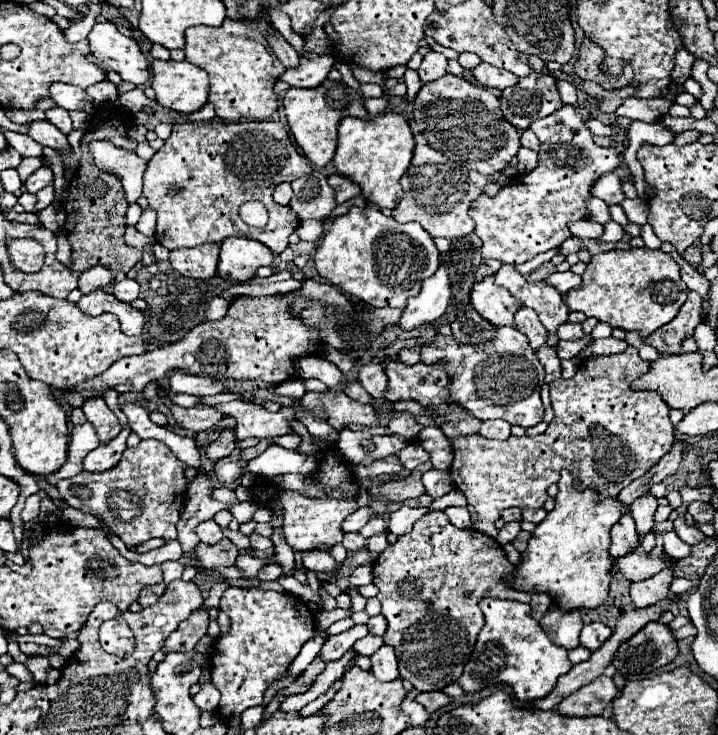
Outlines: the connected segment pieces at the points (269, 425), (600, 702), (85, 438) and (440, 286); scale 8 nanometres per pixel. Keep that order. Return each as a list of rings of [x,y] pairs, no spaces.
[[[246,400],[218,404],[216,408],[222,408],[222,412],[226,412],[238,420],[238,438],[248,438],[248,436],[260,438],[258,446],[242,450],[244,460],[250,460],[250,458],[262,454],[270,446],[270,440],[274,436],[292,432],[288,420],[296,416],[292,408],[280,408],[278,412],[268,412],[264,406],[252,404]]]
[[[598,676],[588,686],[582,686],[578,692],[566,696],[558,706],[556,712],[562,716],[602,716],[604,708],[618,696],[618,688],[614,686],[612,678]]]
[[[82,424],[78,428],[72,430],[70,434],[70,448],[68,448],[68,462],[64,464],[62,470],[58,470],[58,474],[50,474],[46,480],[58,484],[64,478],[72,478],[76,476],[82,468],[84,456],[86,452],[92,452],[94,448],[98,448],[98,436],[94,436],[94,426],[92,424]]]
[[[440,266],[432,278],[424,280],[420,294],[408,300],[398,322],[400,330],[408,332],[420,326],[434,324],[444,316],[448,302],[450,302],[450,276],[446,276],[446,268]]]

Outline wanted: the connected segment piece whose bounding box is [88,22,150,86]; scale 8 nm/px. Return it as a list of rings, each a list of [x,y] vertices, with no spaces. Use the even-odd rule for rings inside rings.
[[[112,22],[96,24],[88,36],[92,56],[114,68],[126,82],[142,86],[150,78],[150,62],[134,38],[126,38]]]

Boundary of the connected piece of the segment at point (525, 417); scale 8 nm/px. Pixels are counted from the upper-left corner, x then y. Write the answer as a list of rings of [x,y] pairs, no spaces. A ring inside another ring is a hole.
[[[498,328],[492,340],[478,346],[460,344],[454,336],[434,334],[420,348],[420,362],[444,362],[450,380],[450,402],[462,406],[478,420],[500,418],[510,422],[512,426],[530,428],[544,418],[544,406],[540,400],[540,388],[544,384],[542,364],[536,352],[528,346],[526,336],[516,328]]]

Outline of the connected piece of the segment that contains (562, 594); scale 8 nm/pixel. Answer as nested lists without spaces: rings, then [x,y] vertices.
[[[562,470],[554,510],[534,528],[528,548],[522,552],[522,560],[504,582],[520,592],[546,592],[564,612],[602,606],[612,580],[612,556],[608,552],[610,528],[628,510],[614,498],[596,502],[598,498],[600,496],[590,488],[576,490],[570,472]]]

